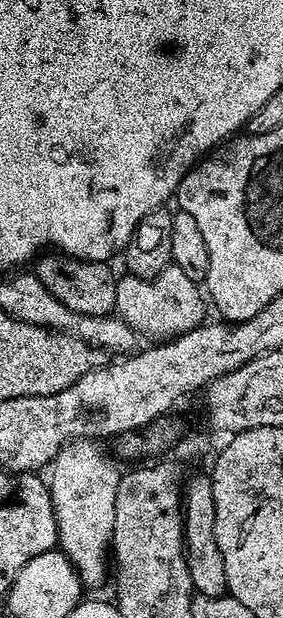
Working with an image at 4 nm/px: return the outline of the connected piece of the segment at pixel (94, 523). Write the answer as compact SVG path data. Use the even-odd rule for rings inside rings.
M75 438L73 442L68 442L62 447L48 470L50 499L58 529L57 549L61 550L66 559L73 564L78 578L86 588L102 586L106 582L106 556L108 560L108 551L111 549L114 536L114 513L120 477L120 469L118 470L117 466L119 463L113 457L110 459L98 446L101 445L89 438Z

